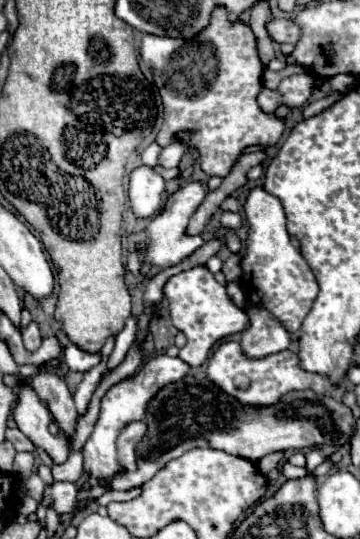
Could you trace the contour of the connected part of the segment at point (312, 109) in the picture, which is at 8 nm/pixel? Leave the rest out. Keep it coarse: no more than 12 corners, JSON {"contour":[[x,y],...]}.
{"contour":[[328,95],[304,107],[304,119],[322,113],[342,95]]}

